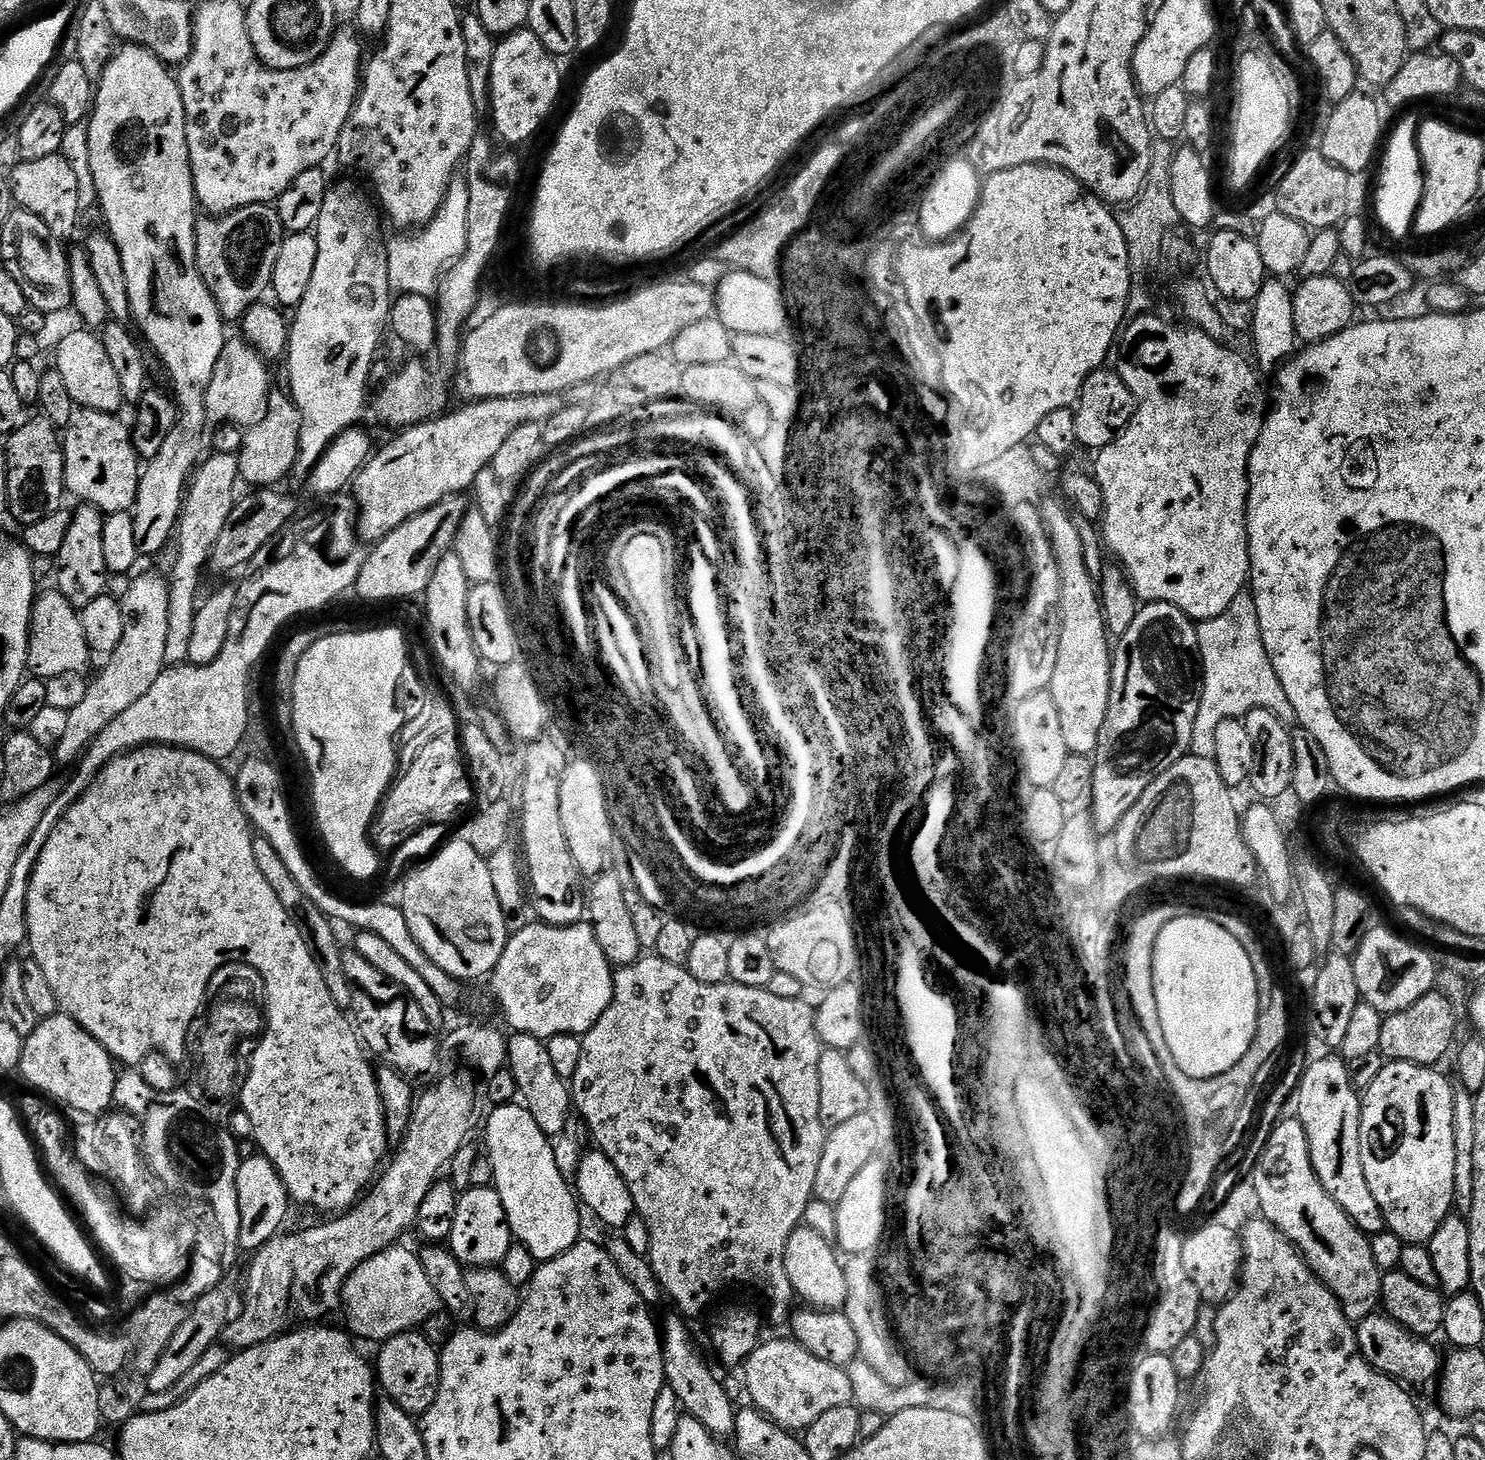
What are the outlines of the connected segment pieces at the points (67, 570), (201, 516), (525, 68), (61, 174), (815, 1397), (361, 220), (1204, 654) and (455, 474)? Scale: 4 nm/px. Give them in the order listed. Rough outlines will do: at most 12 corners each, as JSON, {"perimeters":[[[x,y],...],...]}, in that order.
{"perimeters":[[[81,503],[54,557],[55,591],[79,610],[108,591],[105,513]],[[239,459],[193,473],[168,576],[166,666],[187,663],[203,568],[235,502]],[[529,30],[503,37],[490,117],[508,144],[560,96],[557,57]],[[64,154],[21,159],[12,199],[61,242],[80,220],[80,176]],[[791,1338],[743,1362],[751,1407],[793,1434],[854,1400]],[[329,187],[288,334],[307,477],[359,425],[394,293],[378,208]],[[1245,590],[1196,624],[1200,705],[1191,755],[1222,722],[1270,710],[1297,723]],[[563,395],[465,403],[405,428],[354,481],[380,541],[467,493]]]}

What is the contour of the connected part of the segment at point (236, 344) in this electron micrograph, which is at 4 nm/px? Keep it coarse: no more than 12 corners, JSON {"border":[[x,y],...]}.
{"border":[[229,339],[206,390],[216,426],[257,423],[270,394],[264,357]]}

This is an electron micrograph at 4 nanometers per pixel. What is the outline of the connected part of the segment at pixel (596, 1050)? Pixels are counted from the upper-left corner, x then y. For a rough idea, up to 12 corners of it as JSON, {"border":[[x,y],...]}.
{"border":[[615,969],[575,1111],[688,1318],[785,1323],[813,1005]]}

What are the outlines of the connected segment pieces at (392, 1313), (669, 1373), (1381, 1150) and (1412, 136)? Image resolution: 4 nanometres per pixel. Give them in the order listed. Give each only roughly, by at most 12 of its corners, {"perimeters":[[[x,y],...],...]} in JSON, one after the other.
{"perimeters":[[[383,1248],[346,1278],[357,1341],[423,1329],[441,1311],[419,1255]],[[685,1317],[662,1324],[664,1378],[710,1434],[736,1435],[737,1405]],[[1385,1063],[1360,1153],[1385,1227],[1426,1244],[1454,1205],[1454,1084]],[[1421,117],[1391,129],[1376,216],[1396,240],[1413,235],[1424,193]]]}

